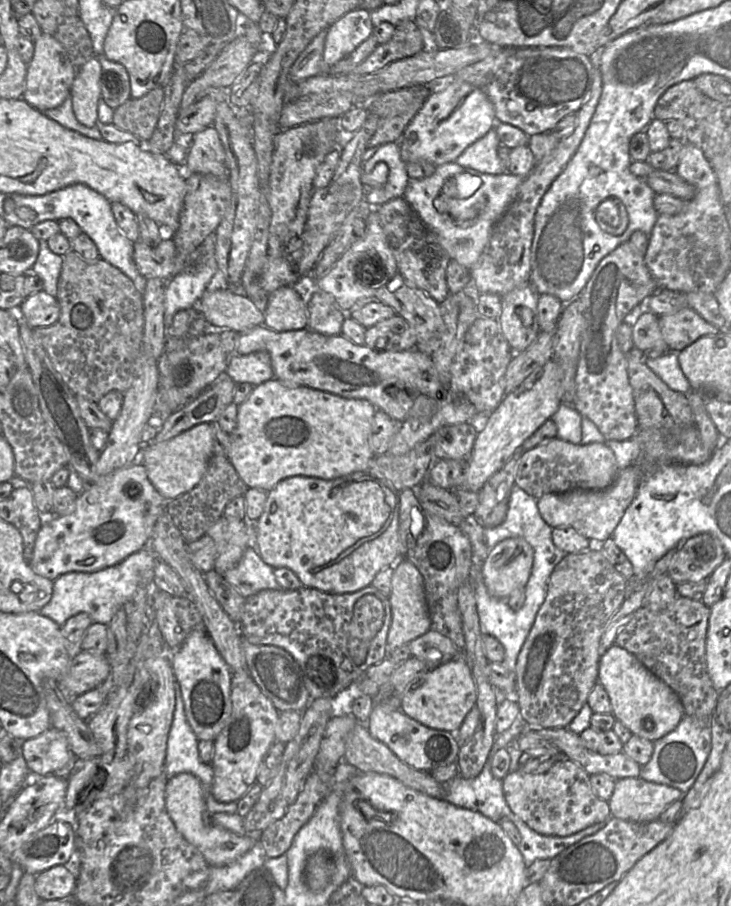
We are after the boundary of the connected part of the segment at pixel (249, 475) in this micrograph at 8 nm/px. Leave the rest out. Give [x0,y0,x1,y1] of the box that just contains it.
[228,378,376,492]

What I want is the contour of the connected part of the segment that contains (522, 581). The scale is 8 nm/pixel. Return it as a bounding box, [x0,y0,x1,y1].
[479,538,533,600]

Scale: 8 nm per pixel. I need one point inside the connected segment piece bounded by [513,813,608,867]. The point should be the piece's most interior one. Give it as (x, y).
(534, 846)

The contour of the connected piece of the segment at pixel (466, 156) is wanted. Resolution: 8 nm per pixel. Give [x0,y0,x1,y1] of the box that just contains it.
[455,128,504,175]

